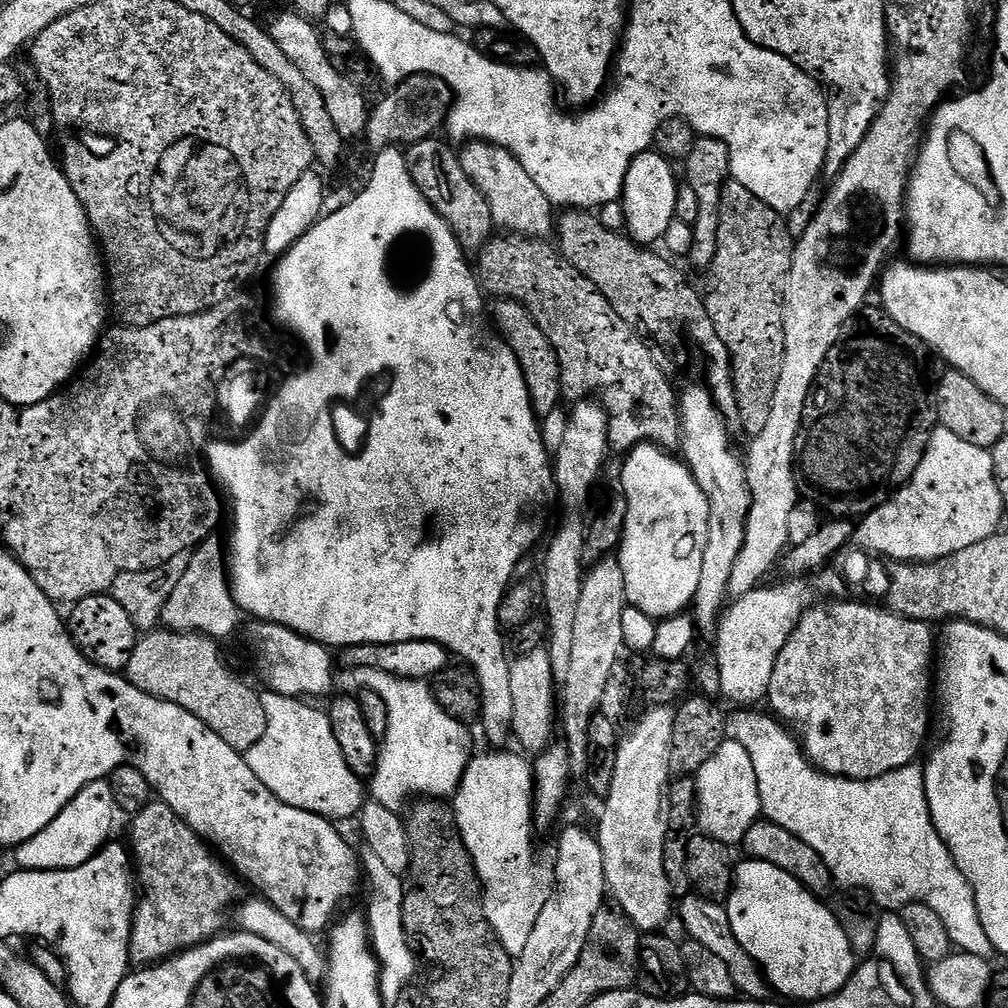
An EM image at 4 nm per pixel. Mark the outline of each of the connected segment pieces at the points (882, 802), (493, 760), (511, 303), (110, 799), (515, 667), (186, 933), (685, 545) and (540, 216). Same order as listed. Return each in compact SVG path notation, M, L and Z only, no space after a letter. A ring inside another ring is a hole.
M736 710L733 716L731 713L725 719L724 734L727 739L738 742L738 746L743 746L746 754L750 754L750 762L754 762L763 819L772 820L790 830L790 834L802 838L802 842L806 842L806 846L810 846L810 850L814 850L822 862L826 862L832 871L833 881L839 887L841 884L844 888L861 888L868 892L867 899L877 909L884 908L880 910L899 910L911 904L930 906L930 910L942 918L942 926L946 926L950 934L953 949L988 960L994 949L990 938L986 938L976 895L962 870L958 870L946 842L934 826L928 809L923 767L913 762L873 780L847 780L841 776L830 776L820 771L804 755L797 739L781 721L756 711L760 710Z
M488 750L485 756L473 755L466 766L464 777L454 795L454 811L460 833L464 839L466 850L476 867L480 879L482 899L484 901L484 917L494 930L496 937L502 942L504 949L514 958L526 950L526 942L530 939L530 930L534 930L534 922L538 922L538 914L542 914L542 906L546 906L548 895L554 887L553 881L544 873L540 860L536 857L536 844L532 841L534 833L534 768L523 760L523 755L515 756L508 750Z
M503 298L497 299L495 303L496 309L493 312L491 309L490 312L491 319L494 321L496 331L503 336L508 336L508 340L511 340L510 350L514 350L514 358L518 358L518 366L524 375L533 412L540 418L554 415L556 407L559 406L560 399L565 393L562 390L558 354L554 350L554 346L550 346L550 338L546 338L546 334L542 334L538 322L534 322L530 310L526 310L524 304L519 304L517 300Z
M107 779L86 786L67 804L34 838L15 849L14 856L21 869L26 872L61 872L67 868L77 868L91 860L105 844L109 843L112 823L118 817L111 783Z
M541 646L538 650L528 650L523 655L517 655L508 669L508 685L510 698L514 698L514 740L525 748L525 753L539 754L546 751L554 740L552 727L558 724L557 717L556 720L552 717L558 712L558 681L552 674L547 647Z
M162 802L147 804L137 816L131 817L130 824L130 848L134 853L135 867L138 869L138 884L142 889L138 896L136 915L132 917L130 960L136 966L151 966L178 956L190 948L197 948L212 937L221 935L224 911L241 903L242 880L205 841L201 840L198 833L190 830L186 822L177 818L170 806Z
M639 444L638 447L627 453L625 460L628 461L624 464L624 487L622 487L622 493L628 503L628 509L626 510L624 534L618 547L618 559L625 575L627 603L653 618L679 616L687 609L684 608L687 604L689 607L695 601L698 582L702 578L702 558L706 554L706 534L708 533L708 523L710 522L710 506L708 505L707 494L702 490L700 483L696 481L696 475L692 473L687 463L680 458L675 460L672 456L675 455L671 451L659 448L657 444Z
M468 142L463 148L459 153L462 170L466 170L466 178L470 178L474 186L478 186L482 198L490 202L492 223L497 229L508 234L523 234L529 238L548 238L553 235L554 206L534 183L534 178L526 174L522 162L518 162L512 152L487 142Z

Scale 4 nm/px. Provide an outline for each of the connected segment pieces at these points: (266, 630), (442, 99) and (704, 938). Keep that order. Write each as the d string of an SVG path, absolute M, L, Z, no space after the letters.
M257 621L250 630L250 644L260 668L261 674L266 677L267 687L281 696L294 696L297 698L312 698L308 696L322 696L333 690L336 676L332 672L331 651L322 644L308 637L300 636L288 627L278 626L276 623Z
M414 75L390 91L369 113L364 140L374 152L390 147L411 146L418 141L431 139L437 133L435 131L445 125L454 103L452 89L437 76Z
M689 894L679 901L678 920L679 916L680 924L688 931L687 939L691 943L706 946L706 950L710 950L710 954L714 954L716 957L722 958L722 962L726 962L726 970L730 970L730 978L734 978L734 986L741 997L761 1002L767 1001L767 996L770 996L768 980L756 960L750 958L750 954L746 954L746 950L740 945L738 938L734 938L728 910L723 903L707 900L704 896Z

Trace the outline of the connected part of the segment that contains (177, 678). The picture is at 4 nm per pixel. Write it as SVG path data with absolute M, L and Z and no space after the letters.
M153 630L137 639L134 654L130 654L126 675L131 684L138 686L138 690L159 700L174 702L174 706L182 706L182 710L194 714L202 723L210 726L210 730L214 730L214 734L218 734L218 738L222 738L226 746L241 754L247 754L260 741L262 734L266 734L266 710L260 701L261 693L255 692L246 681L239 680L228 669L220 648L217 641L201 632Z

